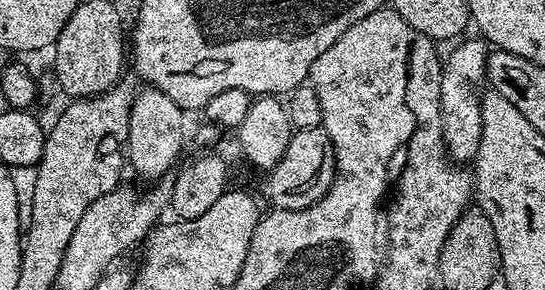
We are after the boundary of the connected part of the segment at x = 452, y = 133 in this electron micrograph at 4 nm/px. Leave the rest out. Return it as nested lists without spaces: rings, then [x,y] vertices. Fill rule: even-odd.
[[[475,38],[469,39],[468,42],[460,41],[458,43],[460,46],[448,58],[446,55],[442,63],[440,112],[443,118],[443,138],[448,154],[459,164],[467,164],[474,159],[479,151],[481,140],[481,124],[483,123],[479,111],[481,94],[480,91],[475,91],[475,82],[484,81],[489,46],[486,41]]]

